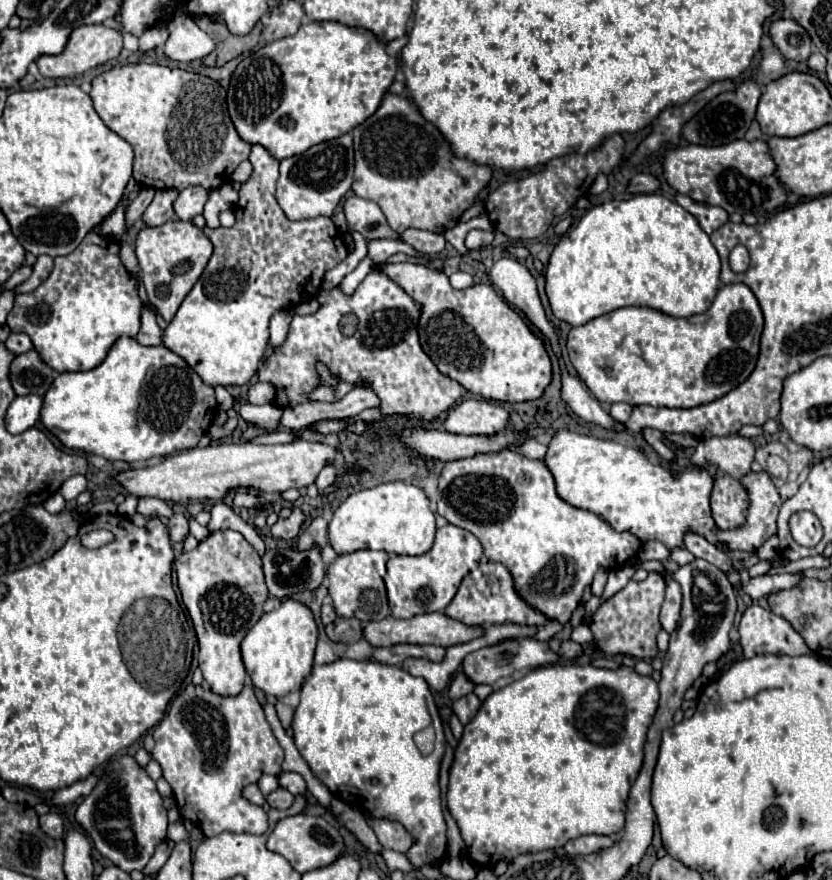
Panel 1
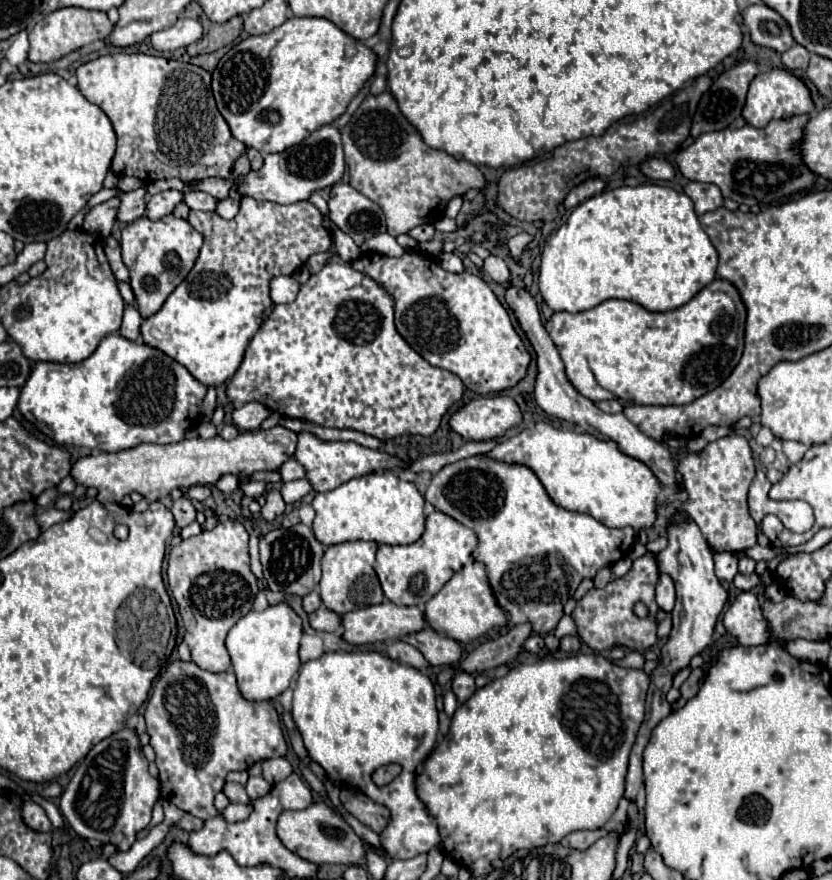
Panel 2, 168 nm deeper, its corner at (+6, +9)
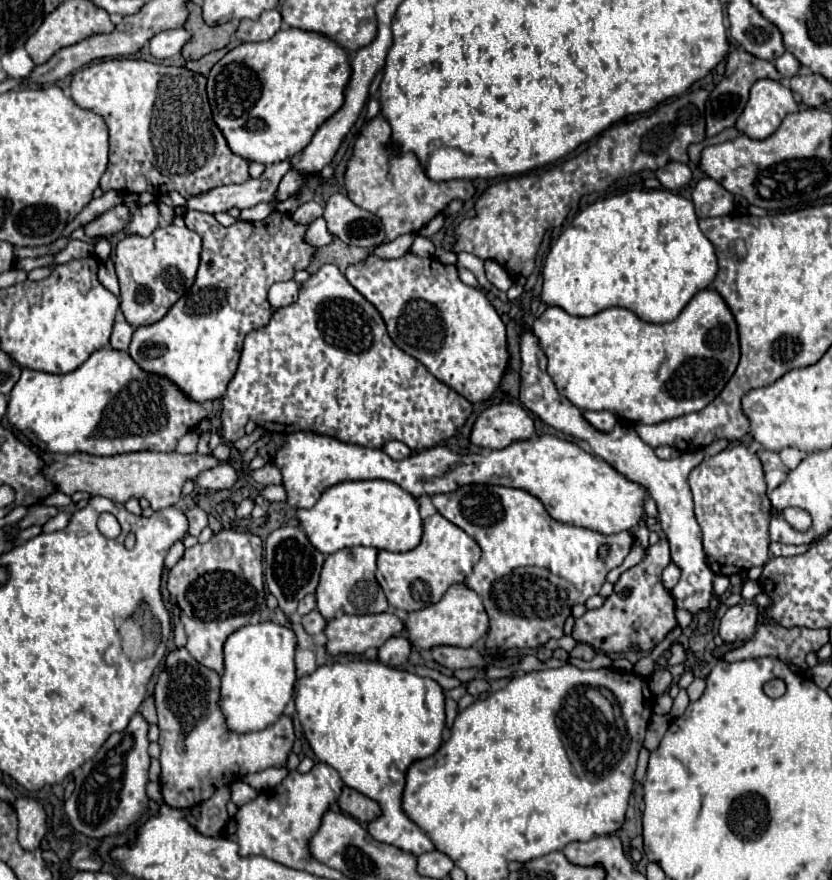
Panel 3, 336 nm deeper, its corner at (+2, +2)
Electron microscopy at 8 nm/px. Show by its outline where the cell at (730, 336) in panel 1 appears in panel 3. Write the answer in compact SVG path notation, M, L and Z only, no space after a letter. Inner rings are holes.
M713 289L699 291L671 323L645 323L623 307L609 307L591 317L573 317L561 307L547 307L543 315L535 319L531 329L539 339L539 347L547 355L547 373L561 395L565 395L577 409L605 409L631 423L655 425L701 411L721 393L739 363L737 323L723 297Z

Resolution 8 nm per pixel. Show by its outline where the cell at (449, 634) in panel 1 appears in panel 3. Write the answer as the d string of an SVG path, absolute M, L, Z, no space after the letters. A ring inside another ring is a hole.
M391 613L379 615L341 615L327 621L327 653L361 655L369 647L381 647L389 637L403 633L403 621Z

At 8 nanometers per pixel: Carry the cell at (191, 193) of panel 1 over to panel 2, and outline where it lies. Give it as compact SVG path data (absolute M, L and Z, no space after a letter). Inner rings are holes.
M167 190L167 192L155 194L149 198L147 216L151 220L159 220L159 218L171 214L175 210L175 206L181 202L183 202L183 192L179 192L179 190Z

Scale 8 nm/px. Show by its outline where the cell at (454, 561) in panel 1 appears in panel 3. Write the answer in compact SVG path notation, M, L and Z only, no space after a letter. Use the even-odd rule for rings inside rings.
M435 513L423 521L421 543L407 553L379 551L377 555L377 581L389 601L389 605L403 611L417 611L437 603L451 585L463 583L471 575L473 565L479 561L479 545L457 525Z

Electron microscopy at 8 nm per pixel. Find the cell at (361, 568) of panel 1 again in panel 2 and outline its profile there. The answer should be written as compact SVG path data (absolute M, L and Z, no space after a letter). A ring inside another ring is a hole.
M343 542L329 546L323 556L323 578L321 578L321 600L323 604L337 612L337 614L347 614L357 608L373 606L383 602L383 592L379 578L373 570L376 560L378 544L376 542Z

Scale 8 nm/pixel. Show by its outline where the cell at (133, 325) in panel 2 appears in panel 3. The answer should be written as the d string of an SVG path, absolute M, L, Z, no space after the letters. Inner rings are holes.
M119 319L113 327L113 333L111 333L111 339L109 339L109 345L117 351L127 351L129 349L129 341L133 337L133 327L125 321L125 319Z

